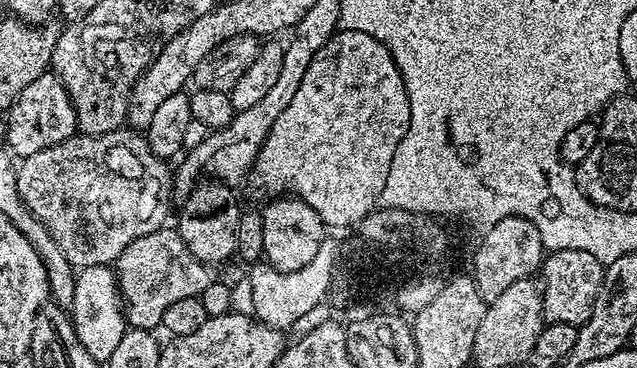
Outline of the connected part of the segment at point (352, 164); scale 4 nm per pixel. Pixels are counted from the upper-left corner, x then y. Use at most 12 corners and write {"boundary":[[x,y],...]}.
{"boundary":[[337,30],[254,179],[329,228],[377,210],[410,97],[386,45]]}

